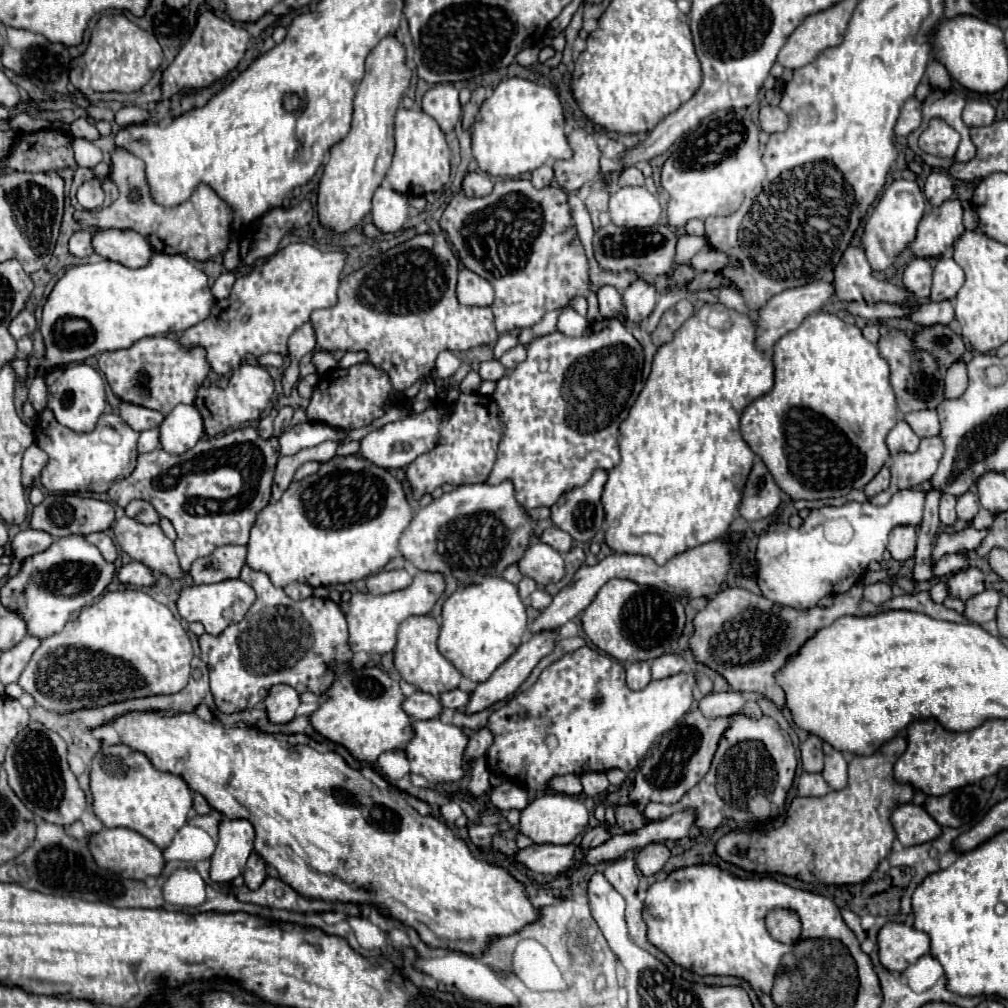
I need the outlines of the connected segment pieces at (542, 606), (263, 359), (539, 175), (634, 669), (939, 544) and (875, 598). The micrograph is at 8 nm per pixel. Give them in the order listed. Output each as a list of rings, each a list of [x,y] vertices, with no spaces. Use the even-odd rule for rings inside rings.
[[[534,590],[532,592],[532,596],[530,596],[530,606],[534,608],[534,610],[538,610],[538,612],[542,612],[542,610],[546,610],[548,606],[550,606],[550,602],[552,602],[552,596],[548,596],[544,590]]]
[[[268,352],[268,354],[258,356],[258,364],[264,366],[264,368],[268,368],[268,366],[276,366],[276,368],[280,368],[280,366],[284,364],[284,358],[282,358],[280,354],[272,354],[272,352]]]
[[[544,164],[544,166],[540,166],[538,170],[532,172],[532,184],[534,184],[538,190],[550,186],[552,180],[554,180],[554,170],[552,170],[550,164]]]
[[[634,662],[626,666],[626,682],[630,690],[642,690],[650,684],[650,664],[648,662]]]
[[[966,526],[960,532],[940,532],[936,536],[936,544],[934,544],[934,554],[932,554],[932,562],[936,562],[940,556],[950,554],[950,552],[972,552],[976,550],[982,540],[988,536],[988,530],[976,530],[974,526]]]
[[[888,582],[868,584],[868,586],[864,586],[864,598],[874,602],[874,604],[882,604],[882,602],[892,598],[892,588],[890,588]]]

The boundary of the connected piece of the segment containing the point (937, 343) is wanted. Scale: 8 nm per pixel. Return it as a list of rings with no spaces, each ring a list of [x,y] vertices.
[[[936,324],[932,328],[924,328],[924,332],[914,338],[914,344],[920,350],[928,350],[930,354],[934,354],[936,362],[942,368],[948,368],[952,362],[956,362],[964,354],[962,336],[956,334],[952,324],[948,326]]]

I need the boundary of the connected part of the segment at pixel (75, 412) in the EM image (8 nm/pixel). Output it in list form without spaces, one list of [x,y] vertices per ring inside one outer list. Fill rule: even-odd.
[[[72,364],[62,366],[48,374],[48,408],[54,412],[60,424],[78,430],[78,432],[90,432],[98,416],[104,412],[106,406],[106,394],[104,394],[104,380],[102,376],[88,364]]]

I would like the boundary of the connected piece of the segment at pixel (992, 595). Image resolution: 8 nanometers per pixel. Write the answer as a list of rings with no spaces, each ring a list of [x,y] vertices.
[[[984,590],[982,594],[976,594],[966,602],[964,614],[974,624],[986,624],[996,620],[998,606],[1000,606],[1000,594],[996,590]]]

